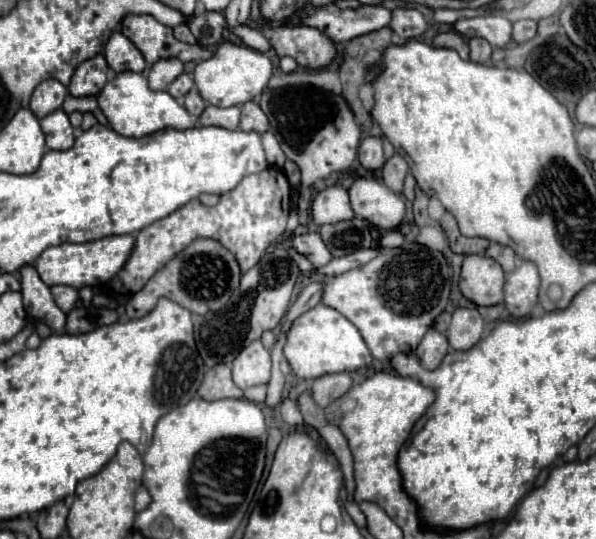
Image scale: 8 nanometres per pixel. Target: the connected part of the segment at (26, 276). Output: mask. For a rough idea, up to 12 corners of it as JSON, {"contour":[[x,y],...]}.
{"contour":[[34,266],[20,268],[22,298],[28,316],[54,332],[66,326],[50,288]]}

